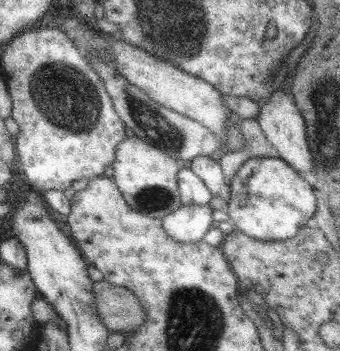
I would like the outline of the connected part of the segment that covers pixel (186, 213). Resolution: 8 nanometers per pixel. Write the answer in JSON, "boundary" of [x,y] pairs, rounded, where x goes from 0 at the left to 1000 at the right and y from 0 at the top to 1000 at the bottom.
{"boundary":[[[612,581],[529,587],[471,624],[482,661],[526,692],[594,684],[624,635],[624,595]]]}

